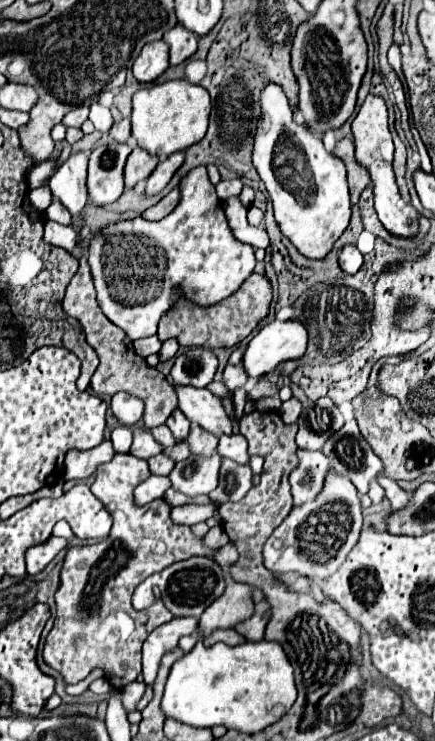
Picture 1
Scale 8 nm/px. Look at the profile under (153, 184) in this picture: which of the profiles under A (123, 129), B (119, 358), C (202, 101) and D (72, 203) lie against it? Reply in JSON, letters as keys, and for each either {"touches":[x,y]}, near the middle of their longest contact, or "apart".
{"A":"apart","B":"apart","C":{"touches":[172,153]},"D":"apart"}

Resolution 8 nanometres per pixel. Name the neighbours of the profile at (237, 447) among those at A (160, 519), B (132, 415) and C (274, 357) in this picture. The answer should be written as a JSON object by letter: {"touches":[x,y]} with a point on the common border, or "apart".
{"A":"apart","B":"apart","C":"apart"}

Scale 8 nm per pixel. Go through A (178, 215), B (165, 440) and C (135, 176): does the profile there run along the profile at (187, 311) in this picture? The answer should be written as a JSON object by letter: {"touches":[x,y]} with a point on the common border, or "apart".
{"A":{"touches":[217,302]},"B":"apart","C":"apart"}

